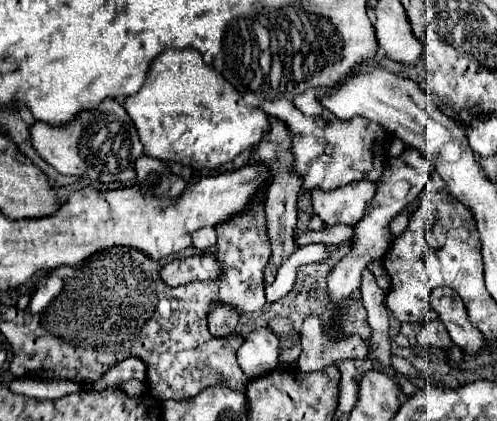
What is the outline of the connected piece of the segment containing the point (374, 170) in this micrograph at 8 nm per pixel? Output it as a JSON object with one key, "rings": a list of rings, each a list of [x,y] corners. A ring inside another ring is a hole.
{"rings":[[[308,90],[294,98],[294,106],[314,118],[314,132],[308,136],[294,136],[292,138],[292,156],[294,156],[294,172],[302,178],[302,188],[298,194],[312,192],[320,188],[324,192],[336,190],[356,180],[370,180],[378,182],[384,170],[386,160],[386,140],[384,128],[376,122],[366,118],[352,118],[352,120],[338,120],[332,112],[328,112],[320,104],[320,96],[326,96],[326,90]]]}

